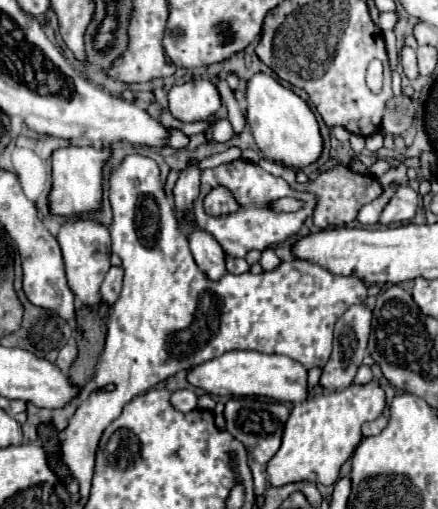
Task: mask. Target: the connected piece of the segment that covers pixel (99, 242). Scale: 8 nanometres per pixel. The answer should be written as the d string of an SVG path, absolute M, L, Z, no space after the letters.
M74 221L64 223L58 233L58 243L64 255L66 263L66 279L76 295L76 299L86 305L98 305L100 303L100 285L104 281L106 271L110 269L110 231L104 225L98 225L94 221Z

